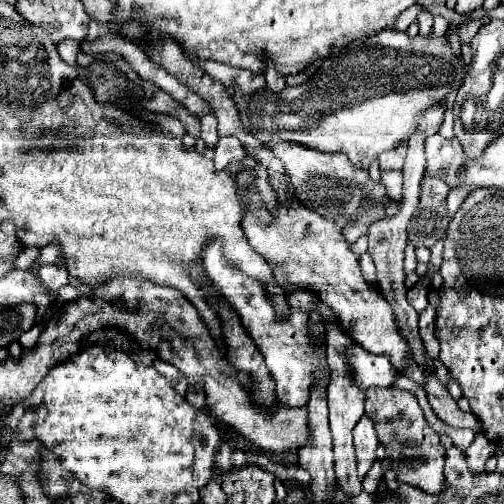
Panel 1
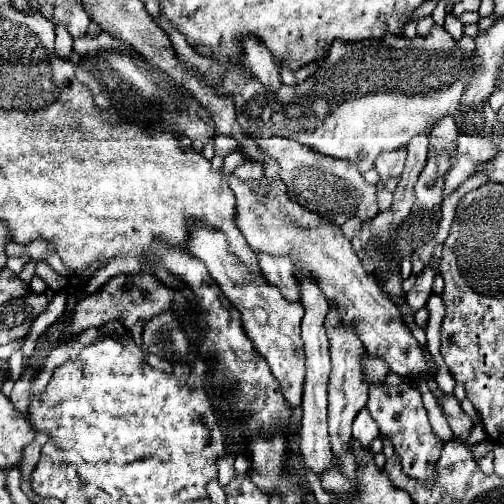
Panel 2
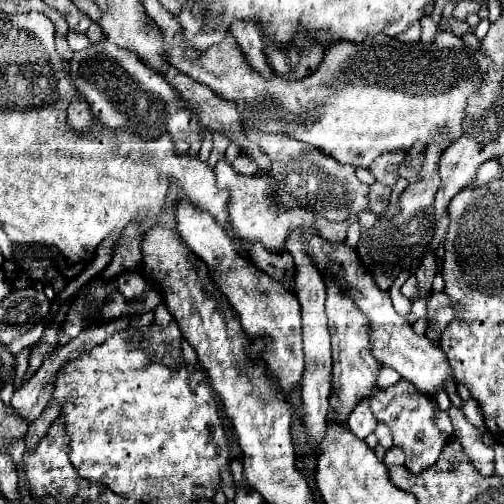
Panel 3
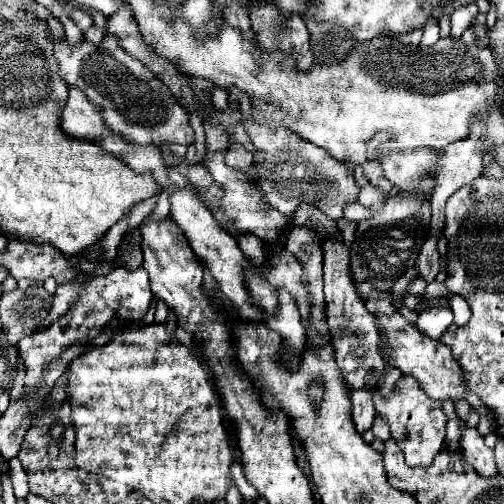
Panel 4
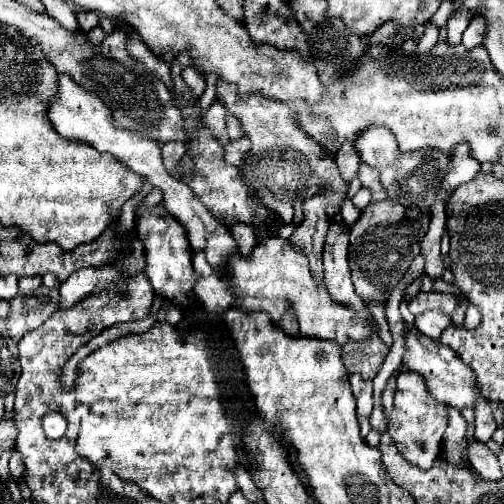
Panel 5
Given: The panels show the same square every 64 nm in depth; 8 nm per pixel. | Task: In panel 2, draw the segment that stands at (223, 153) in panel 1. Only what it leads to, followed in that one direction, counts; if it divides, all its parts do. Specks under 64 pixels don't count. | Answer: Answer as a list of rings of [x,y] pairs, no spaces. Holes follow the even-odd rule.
[[[214,136],[214,142],[216,142],[216,154],[212,158],[212,168],[220,170],[224,156],[228,152],[232,152],[238,146],[238,142],[234,138],[230,138],[230,136]]]

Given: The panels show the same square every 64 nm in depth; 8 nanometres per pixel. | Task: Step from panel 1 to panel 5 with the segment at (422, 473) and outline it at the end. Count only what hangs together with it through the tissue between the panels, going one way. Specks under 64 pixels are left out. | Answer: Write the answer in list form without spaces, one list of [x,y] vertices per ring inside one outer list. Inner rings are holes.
[[[402,372],[398,376],[398,388],[394,396],[394,410],[388,420],[388,434],[394,438],[398,452],[422,470],[434,466],[442,448],[442,434],[448,424],[448,406],[440,404],[426,388],[416,372]],[[412,376],[412,378],[408,378]],[[414,380],[414,382],[410,382]]]

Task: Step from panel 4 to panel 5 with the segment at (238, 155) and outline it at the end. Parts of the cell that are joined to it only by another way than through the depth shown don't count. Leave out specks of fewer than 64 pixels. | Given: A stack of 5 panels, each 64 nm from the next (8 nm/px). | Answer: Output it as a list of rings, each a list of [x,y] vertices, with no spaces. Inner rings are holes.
[[[242,136],[242,138],[238,138],[238,140],[228,140],[228,142],[224,144],[224,160],[226,160],[228,164],[238,166],[238,164],[242,164],[244,154],[246,154],[248,150],[250,150],[250,140],[248,140],[246,136]]]

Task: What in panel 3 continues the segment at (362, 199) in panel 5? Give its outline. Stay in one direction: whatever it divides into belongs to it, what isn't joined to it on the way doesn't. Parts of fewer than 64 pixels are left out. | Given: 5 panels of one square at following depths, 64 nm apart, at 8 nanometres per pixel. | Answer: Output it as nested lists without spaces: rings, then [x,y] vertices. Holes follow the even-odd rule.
[[[375,182],[370,186],[370,192],[368,194],[369,206],[376,215],[386,210],[390,201],[390,194],[391,189],[379,182]]]

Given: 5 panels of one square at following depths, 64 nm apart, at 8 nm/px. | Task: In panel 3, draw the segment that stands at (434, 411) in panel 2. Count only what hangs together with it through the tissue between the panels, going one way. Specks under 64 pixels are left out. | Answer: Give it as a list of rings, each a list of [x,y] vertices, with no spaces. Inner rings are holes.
[[[440,409],[436,410],[436,426],[447,438],[453,436],[453,426],[447,412],[442,412]]]

